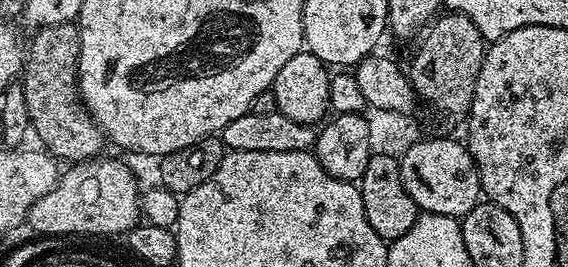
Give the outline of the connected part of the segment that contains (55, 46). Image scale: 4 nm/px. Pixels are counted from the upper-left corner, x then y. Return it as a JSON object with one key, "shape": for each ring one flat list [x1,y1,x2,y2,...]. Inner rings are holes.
{"shape":[[76,22,60,23,59,25,51,25,50,27,39,29,39,33,35,36,35,41,31,41,29,45,29,56,27,57,26,65,23,68,23,78,20,80,20,85,23,89,24,100,27,103,27,113,29,114,29,126,32,134,37,134,37,139,42,148,48,151,54,159,64,161,66,164,72,165,74,163,83,163,86,159,95,159,102,154,101,146,106,146,107,139,103,134,97,122,89,114,85,108,84,101,81,100,81,91,77,88,77,66,79,65,79,41,81,40,81,33]]}

